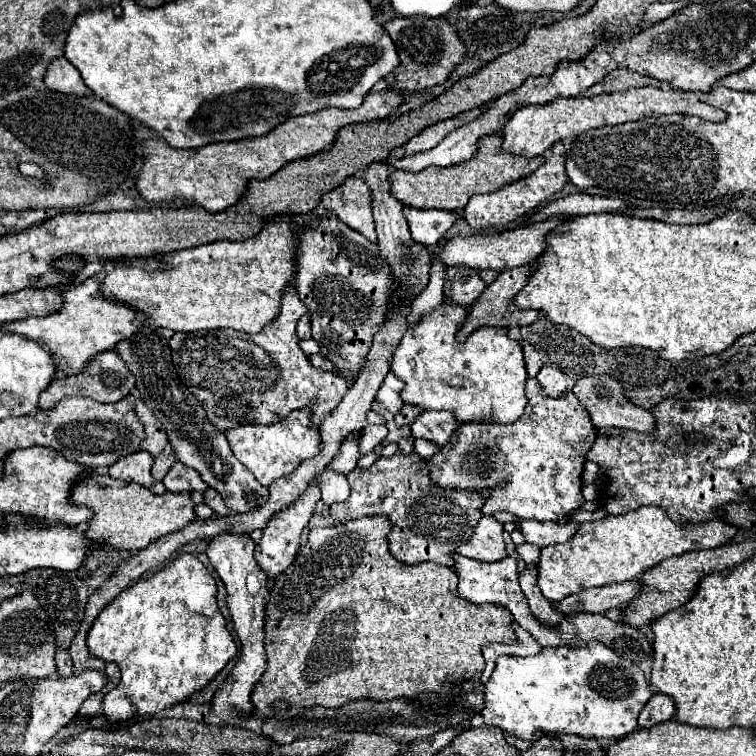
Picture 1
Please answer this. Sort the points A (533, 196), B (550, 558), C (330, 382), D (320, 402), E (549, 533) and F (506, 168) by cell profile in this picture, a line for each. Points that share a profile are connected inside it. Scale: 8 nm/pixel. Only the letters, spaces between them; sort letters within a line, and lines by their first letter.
A
B
C D
E
F

